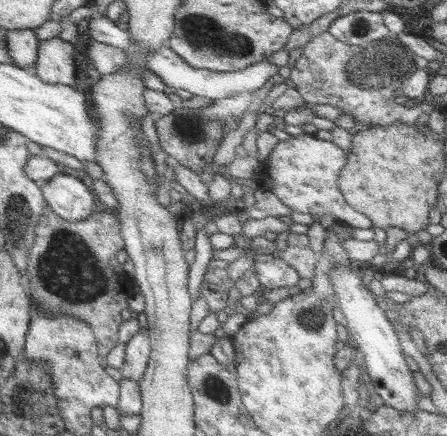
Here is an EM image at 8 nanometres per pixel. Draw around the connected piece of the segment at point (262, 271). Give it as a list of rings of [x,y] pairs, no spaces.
[[[262,255],[258,258],[255,270],[260,277],[264,290],[273,288],[290,288],[299,286],[303,277],[294,266],[285,262],[282,257]]]

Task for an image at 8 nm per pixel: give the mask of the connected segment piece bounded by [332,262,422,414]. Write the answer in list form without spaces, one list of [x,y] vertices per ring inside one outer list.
[[[355,262],[354,266],[338,268],[332,274],[332,284],[338,295],[339,309],[345,315],[346,327],[350,334],[349,340],[365,355],[365,365],[373,381],[373,386],[386,406],[408,414],[422,411],[418,406],[422,394],[416,386],[412,370],[408,366],[407,354],[400,344],[394,320],[390,319],[388,311],[378,304],[378,300],[370,288],[366,288],[363,266]]]

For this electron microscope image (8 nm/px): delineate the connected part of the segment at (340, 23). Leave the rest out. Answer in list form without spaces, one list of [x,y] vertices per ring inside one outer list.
[[[363,7],[349,15],[336,18],[329,31],[336,38],[354,46],[384,40],[392,34],[383,13],[366,11]]]

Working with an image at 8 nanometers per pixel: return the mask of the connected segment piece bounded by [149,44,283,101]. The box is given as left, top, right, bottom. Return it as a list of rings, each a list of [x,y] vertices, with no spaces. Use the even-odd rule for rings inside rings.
[[[169,44],[162,47],[160,51],[152,51],[149,54],[149,68],[158,76],[161,76],[167,82],[168,87],[175,88],[175,90],[188,90],[193,95],[206,96],[206,98],[211,98],[213,101],[230,98],[243,92],[260,90],[268,80],[272,80],[274,76],[278,76],[280,71],[283,70],[281,66],[272,64],[270,61],[253,64],[252,67],[238,72],[216,72],[212,69],[196,68]]]

